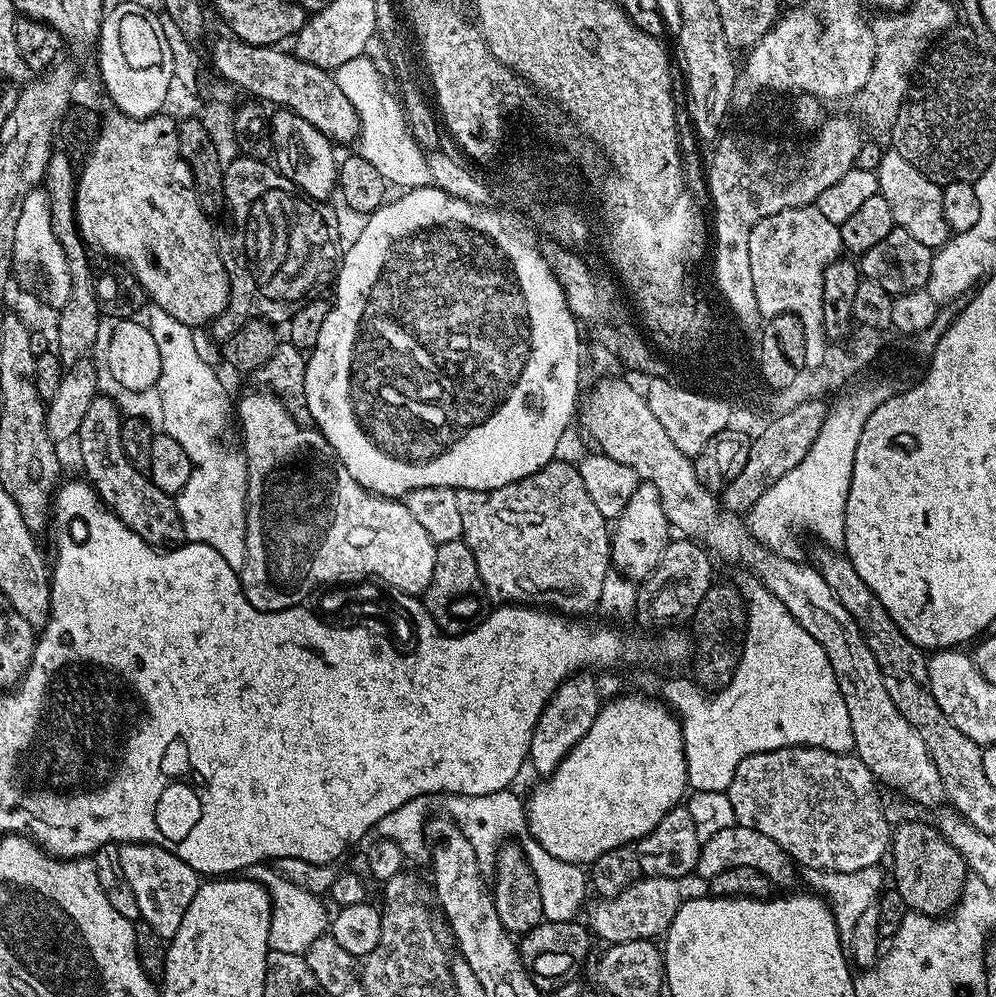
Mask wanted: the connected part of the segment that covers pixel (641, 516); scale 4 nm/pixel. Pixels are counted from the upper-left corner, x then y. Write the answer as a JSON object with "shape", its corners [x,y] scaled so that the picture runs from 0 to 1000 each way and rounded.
{"shape":[[[645,483],[637,491],[633,504],[629,504],[629,512],[624,512],[624,516],[618,519],[613,531],[613,567],[635,583],[645,583],[653,576],[653,572],[657,572],[657,568],[661,568],[672,541],[673,527],[669,512],[665,512],[665,499],[661,497],[661,490],[656,485]]]}

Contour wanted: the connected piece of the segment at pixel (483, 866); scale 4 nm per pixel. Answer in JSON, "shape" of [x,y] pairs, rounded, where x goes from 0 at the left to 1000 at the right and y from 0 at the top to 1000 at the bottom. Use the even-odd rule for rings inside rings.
{"shape":[[[506,791],[486,797],[446,796],[442,802],[440,812],[449,816],[449,819],[457,823],[468,837],[469,844],[475,850],[477,860],[480,861],[481,873],[488,883],[497,878],[498,859],[504,847],[512,840],[518,841],[531,834],[527,805],[516,795],[515,791]]]}

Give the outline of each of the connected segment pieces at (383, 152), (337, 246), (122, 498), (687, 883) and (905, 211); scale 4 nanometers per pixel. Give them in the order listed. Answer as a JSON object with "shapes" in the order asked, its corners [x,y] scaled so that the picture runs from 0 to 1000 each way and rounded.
{"shapes":[[[[366,54],[359,58],[351,58],[341,68],[336,69],[335,75],[343,94],[351,98],[351,106],[361,119],[359,135],[359,154],[384,175],[391,186],[399,190],[428,189],[434,185],[432,166],[428,166],[427,149],[418,143],[410,128],[409,120],[399,97],[386,85],[386,76],[378,69],[372,55]]],[[[238,155],[237,160],[229,160],[225,171],[225,207],[227,210],[227,217],[229,221],[229,238],[220,242],[219,248],[221,251],[221,258],[229,272],[229,306],[226,307],[223,316],[218,317],[211,326],[213,337],[218,343],[224,343],[232,339],[238,331],[241,330],[242,325],[247,321],[255,321],[264,319],[274,326],[281,327],[286,323],[292,321],[293,316],[301,310],[302,305],[306,304],[314,296],[313,293],[320,285],[334,284],[335,278],[339,272],[339,266],[343,260],[343,244],[341,245],[341,225],[337,222],[337,213],[333,207],[325,207],[320,213],[318,206],[310,201],[301,190],[295,187],[295,183],[289,178],[282,175],[280,169],[274,166],[272,163],[264,160],[256,160],[250,156]]],[[[97,395],[92,400],[90,411],[86,411],[86,419],[82,419],[78,434],[80,461],[84,464],[83,476],[87,484],[96,490],[100,501],[111,510],[112,515],[148,546],[180,548],[186,545],[187,539],[176,501],[170,494],[159,491],[152,479],[129,462],[122,451],[121,420],[122,412],[120,413],[119,407],[110,398]]],[[[647,879],[637,884],[629,893],[624,893],[624,897],[598,905],[602,907],[594,911],[593,934],[599,940],[602,938],[610,947],[666,940],[675,927],[677,917],[681,917],[681,913],[689,903],[696,902],[700,894],[698,886],[700,887],[700,884],[695,879],[685,879],[681,883],[664,879]]],[[[897,148],[889,149],[885,153],[879,175],[883,183],[882,195],[893,204],[894,215],[898,218],[900,228],[907,229],[912,235],[916,235],[931,249],[937,251],[944,249],[954,236],[946,211],[947,188],[922,172]]]]}

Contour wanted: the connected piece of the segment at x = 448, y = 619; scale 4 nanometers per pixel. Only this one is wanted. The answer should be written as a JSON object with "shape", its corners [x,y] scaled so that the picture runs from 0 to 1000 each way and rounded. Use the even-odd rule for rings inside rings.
{"shape":[[[465,541],[438,547],[436,580],[432,580],[432,588],[426,593],[424,605],[436,620],[438,627],[455,638],[474,633],[490,617],[490,590],[484,584],[484,576],[480,576],[480,564],[476,564],[472,548],[466,545]]]}

